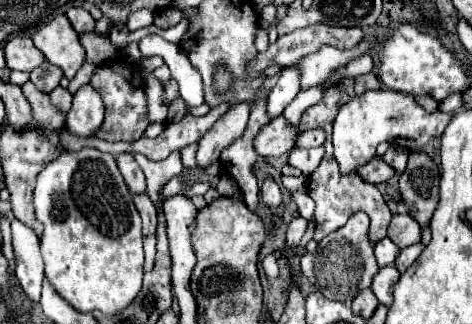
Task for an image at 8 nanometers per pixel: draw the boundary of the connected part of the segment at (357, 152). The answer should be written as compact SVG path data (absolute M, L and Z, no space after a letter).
M365 91L361 97L351 97L349 103L345 103L337 119L333 123L333 147L335 147L335 161L339 163L339 169L343 175L355 173L359 167L367 165L377 151L377 145L387 141L397 147L405 147L409 151L421 151L431 137L441 137L447 121L453 117L443 111L427 113L423 107L419 107L413 99L413 95L397 93L397 91Z

